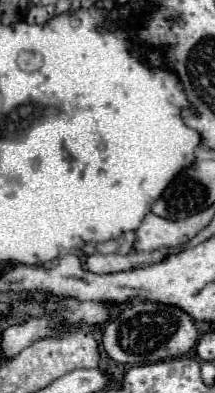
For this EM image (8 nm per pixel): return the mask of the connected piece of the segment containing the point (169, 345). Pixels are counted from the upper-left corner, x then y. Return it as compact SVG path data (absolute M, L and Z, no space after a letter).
M134 301L130 309L122 309L122 313L114 313L114 317L104 327L102 345L106 353L126 365L144 365L160 359L180 357L188 353L198 341L198 329L190 315L186 315L178 307L168 307L160 303L142 303Z

